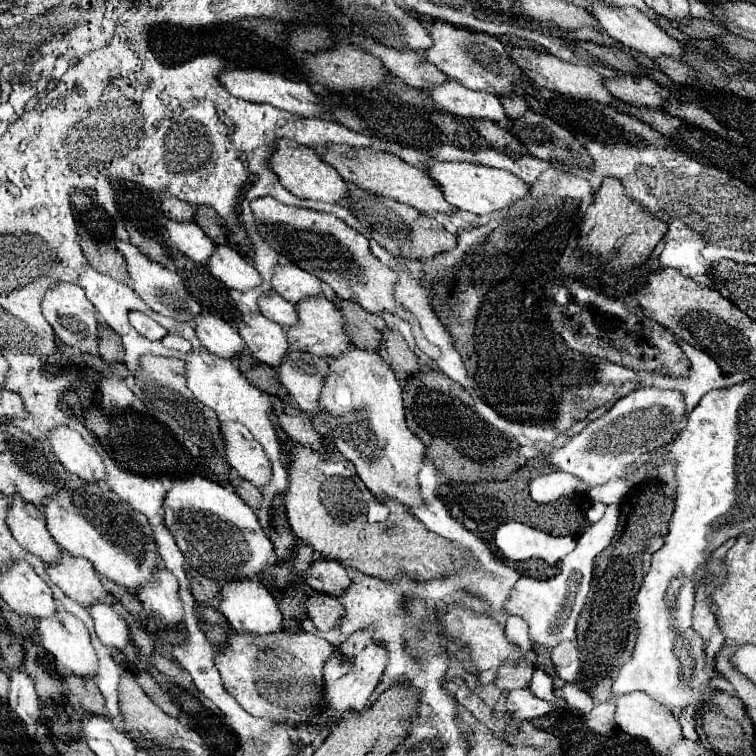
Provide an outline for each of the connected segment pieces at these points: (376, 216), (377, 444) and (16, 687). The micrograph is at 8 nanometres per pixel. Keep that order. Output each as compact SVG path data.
M347 184L347 196L343 204L363 228L371 232L377 244L381 244L389 254L397 258L413 258L423 260L431 258L437 252L449 252L457 246L457 240L453 234L449 234L435 218L419 214L415 208L395 202L391 198L383 198L379 194L367 192L355 184Z
M349 344L339 356L329 356L329 374L325 376L323 392L319 396L319 408L311 414L313 428L327 440L335 444L335 448L353 462L357 468L357 476L365 482L365 486L375 492L375 496L389 496L405 506L417 506L421 502L419 498L419 482L417 472L423 466L425 460L425 446L417 440L413 432L409 432L403 412L403 400L401 400L401 382L395 378L395 372L389 364L375 352L357 348L355 344Z
M11 670L9 672L9 706L11 710L27 724L37 726L41 716L41 702L33 688L33 680L23 670Z

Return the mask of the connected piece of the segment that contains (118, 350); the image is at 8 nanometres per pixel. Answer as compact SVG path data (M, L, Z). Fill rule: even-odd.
M105 322L99 324L99 354L107 360L107 362L123 362L123 344L119 340L119 334L111 332L111 328L107 328Z

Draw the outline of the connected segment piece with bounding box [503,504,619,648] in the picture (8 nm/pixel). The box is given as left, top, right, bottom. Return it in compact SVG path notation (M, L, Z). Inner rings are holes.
M613 504L607 506L603 518L597 524L589 526L585 530L585 534L577 540L577 548L561 560L561 572L557 576L553 576L549 580L521 576L517 580L517 586L511 588L509 598L503 604L503 608L509 614L515 614L515 616L521 616L527 620L529 638L533 644L539 644L545 648L555 648L557 644L561 644L565 640L575 640L577 618L583 610L583 604L585 604L585 598L589 592L589 584L591 584L593 558L609 546L611 538L615 536L617 520L619 520L619 506L613 506Z

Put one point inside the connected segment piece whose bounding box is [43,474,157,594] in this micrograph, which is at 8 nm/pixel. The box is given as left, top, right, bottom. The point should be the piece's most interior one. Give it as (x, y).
(85, 519)

